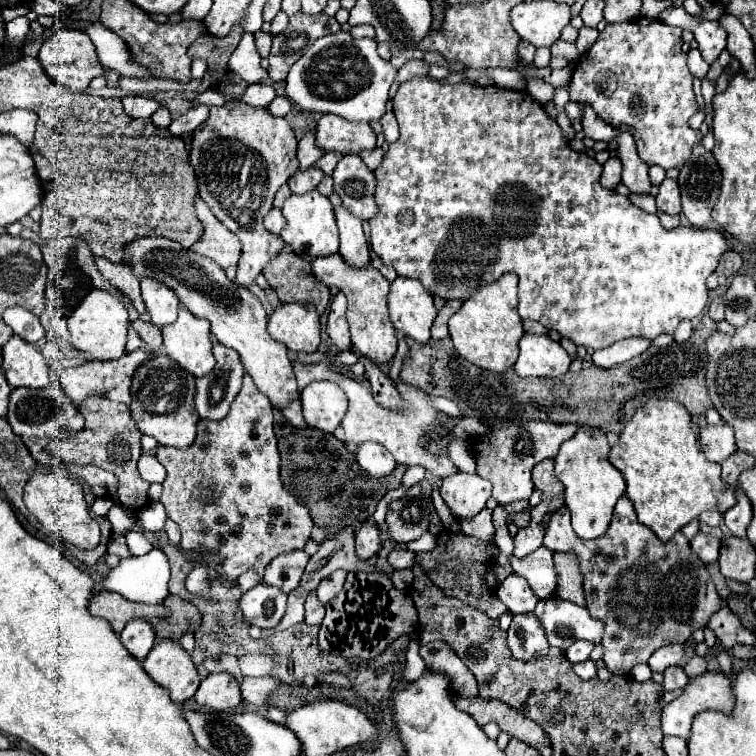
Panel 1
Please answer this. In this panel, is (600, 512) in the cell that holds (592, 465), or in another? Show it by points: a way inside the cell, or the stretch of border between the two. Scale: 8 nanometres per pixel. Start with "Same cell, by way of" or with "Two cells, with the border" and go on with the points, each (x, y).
Same cell, by way of (598, 489)

